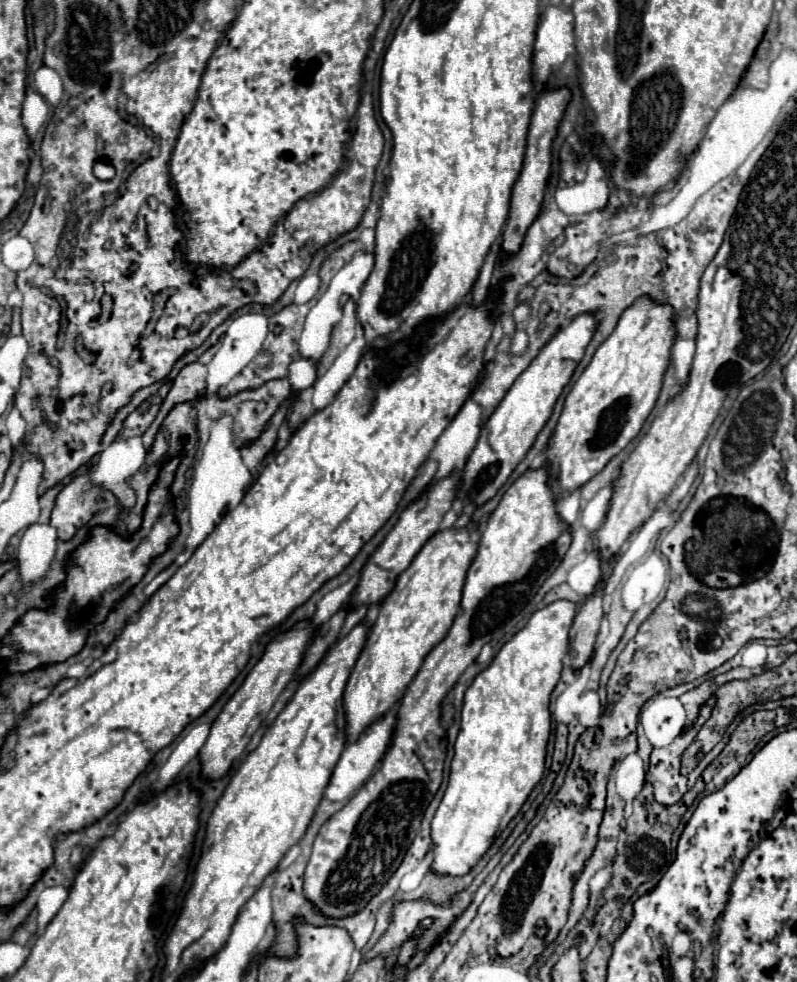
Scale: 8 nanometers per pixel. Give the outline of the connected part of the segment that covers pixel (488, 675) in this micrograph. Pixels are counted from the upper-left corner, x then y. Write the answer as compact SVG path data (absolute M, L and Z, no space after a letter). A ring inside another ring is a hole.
M564 599L538 609L466 689L448 787L432 821L434 871L468 873L540 781L550 737L550 695L560 681L574 615L576 605Z

